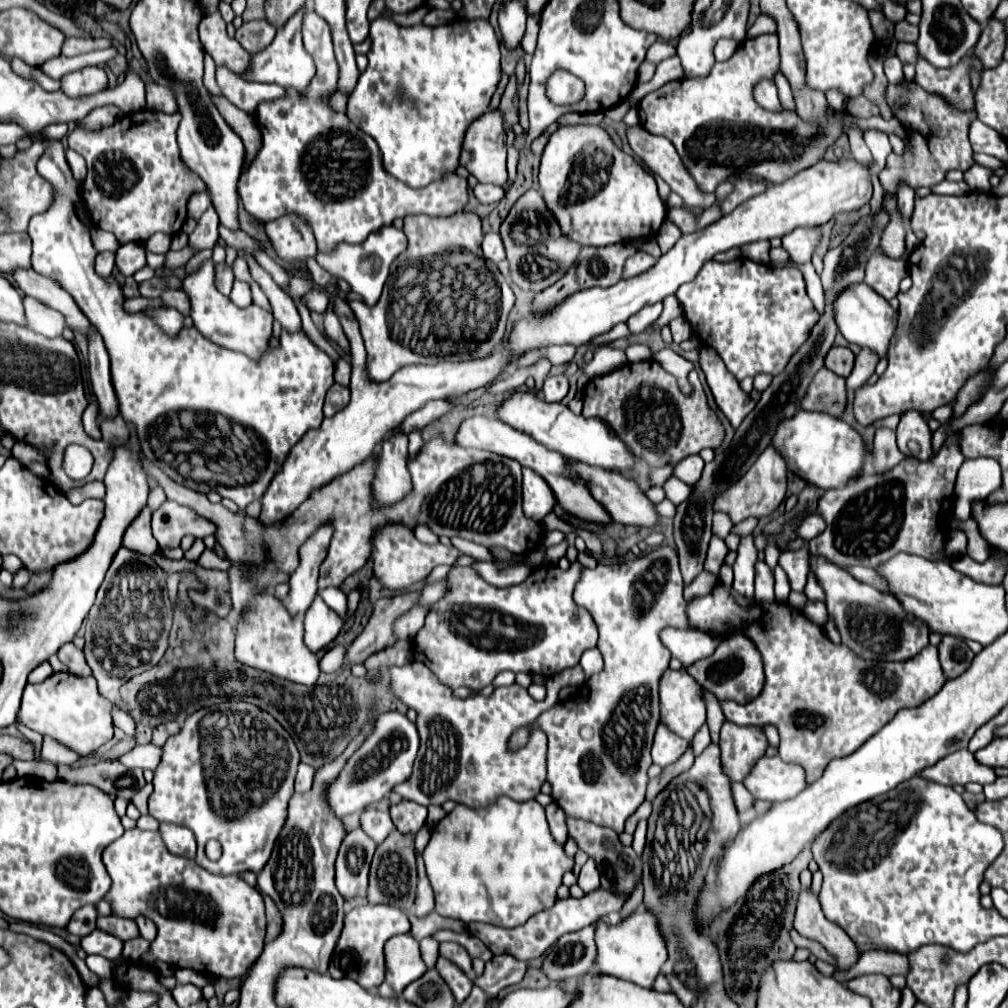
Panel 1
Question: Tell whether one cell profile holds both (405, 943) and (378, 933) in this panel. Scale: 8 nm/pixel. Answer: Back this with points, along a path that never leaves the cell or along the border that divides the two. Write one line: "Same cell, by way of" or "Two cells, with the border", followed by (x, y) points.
Two cells, with the border (384, 981), (386, 968), (386, 960), (384, 957), (385, 944), (393, 936), (399, 934), (406, 934), (407, 932), (410, 932)

